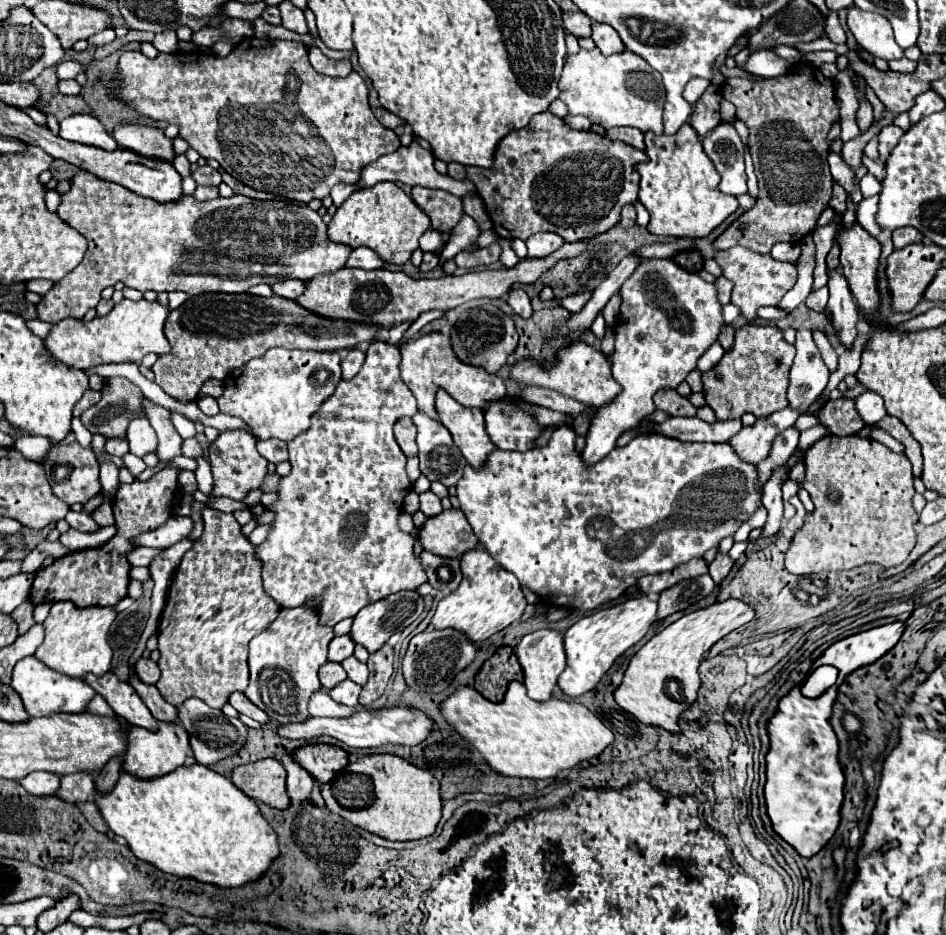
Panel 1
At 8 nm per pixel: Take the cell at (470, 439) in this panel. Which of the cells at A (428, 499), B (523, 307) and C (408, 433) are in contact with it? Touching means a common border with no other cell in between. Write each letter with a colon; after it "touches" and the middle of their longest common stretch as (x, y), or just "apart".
A: apart
B: apart
C: apart

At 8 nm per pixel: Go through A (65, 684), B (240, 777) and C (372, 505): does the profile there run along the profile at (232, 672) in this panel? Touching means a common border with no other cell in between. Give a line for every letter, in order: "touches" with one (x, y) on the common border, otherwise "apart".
A: apart
B: apart
C: touches (262, 578)

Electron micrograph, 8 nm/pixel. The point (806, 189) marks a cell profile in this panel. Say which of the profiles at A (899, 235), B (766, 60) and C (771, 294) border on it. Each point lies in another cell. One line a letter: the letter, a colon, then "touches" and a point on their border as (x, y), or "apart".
A: apart
B: touches (780, 75)
C: touches (745, 247)

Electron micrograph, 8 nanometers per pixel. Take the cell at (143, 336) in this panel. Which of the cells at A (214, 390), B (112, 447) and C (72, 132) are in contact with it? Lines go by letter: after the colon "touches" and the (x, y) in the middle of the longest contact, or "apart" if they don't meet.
A: apart
B: apart
C: apart

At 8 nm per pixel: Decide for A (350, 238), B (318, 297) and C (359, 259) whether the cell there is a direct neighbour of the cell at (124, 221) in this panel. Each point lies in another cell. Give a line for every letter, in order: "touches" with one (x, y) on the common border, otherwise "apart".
A: touches (336, 242)
B: touches (326, 273)
C: touches (349, 256)

